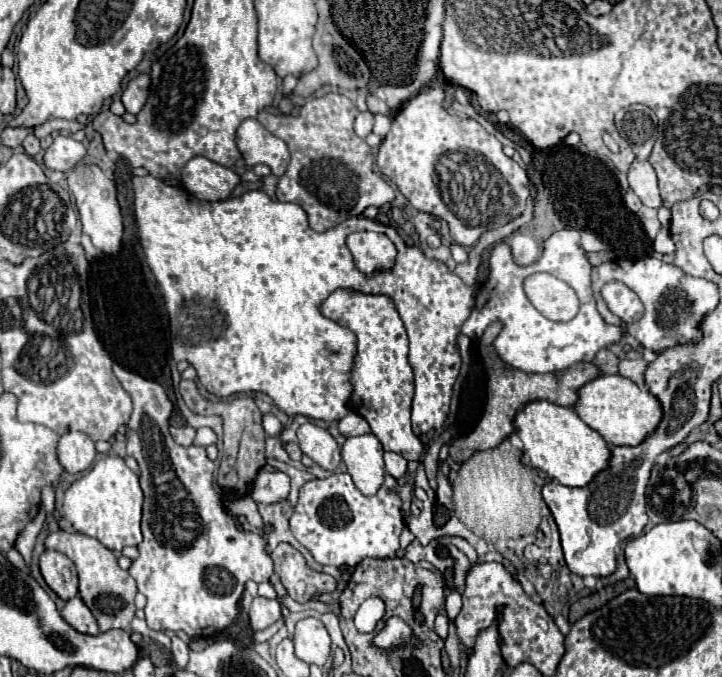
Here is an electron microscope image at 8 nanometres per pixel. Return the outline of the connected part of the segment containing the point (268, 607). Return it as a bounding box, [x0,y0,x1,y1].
[249,596,281,630]

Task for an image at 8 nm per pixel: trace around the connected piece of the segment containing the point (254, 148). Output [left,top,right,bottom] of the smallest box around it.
[237,118,289,176]

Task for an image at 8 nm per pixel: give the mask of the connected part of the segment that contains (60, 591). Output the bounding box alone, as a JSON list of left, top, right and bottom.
[39,550,77,600]

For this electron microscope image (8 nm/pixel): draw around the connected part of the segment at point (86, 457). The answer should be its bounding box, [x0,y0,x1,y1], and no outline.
[57,432,97,474]

